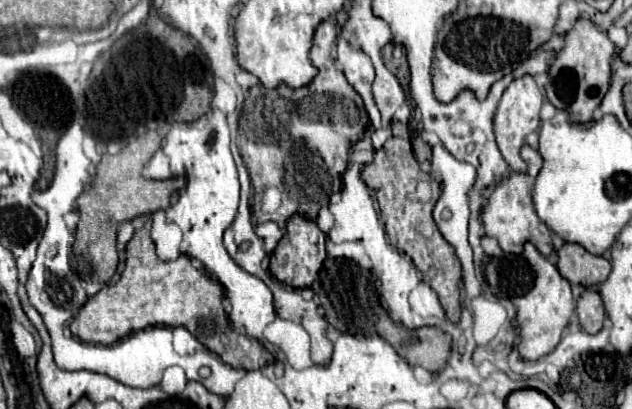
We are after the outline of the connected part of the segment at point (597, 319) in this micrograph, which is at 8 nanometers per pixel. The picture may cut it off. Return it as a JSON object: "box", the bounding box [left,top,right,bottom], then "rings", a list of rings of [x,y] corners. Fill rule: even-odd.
{"box":[576,289,606,333],"rings":[[[586,289],[578,297],[576,313],[578,313],[578,319],[580,319],[580,327],[586,333],[598,333],[602,329],[602,321],[606,317],[600,293],[596,289]]]}

